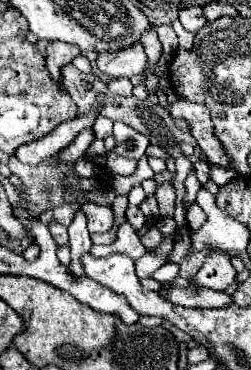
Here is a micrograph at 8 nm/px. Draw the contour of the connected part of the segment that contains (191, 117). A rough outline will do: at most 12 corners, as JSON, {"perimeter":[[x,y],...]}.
{"perimeter":[[180,98],[170,116],[186,120],[210,164],[228,166],[210,110]]}

